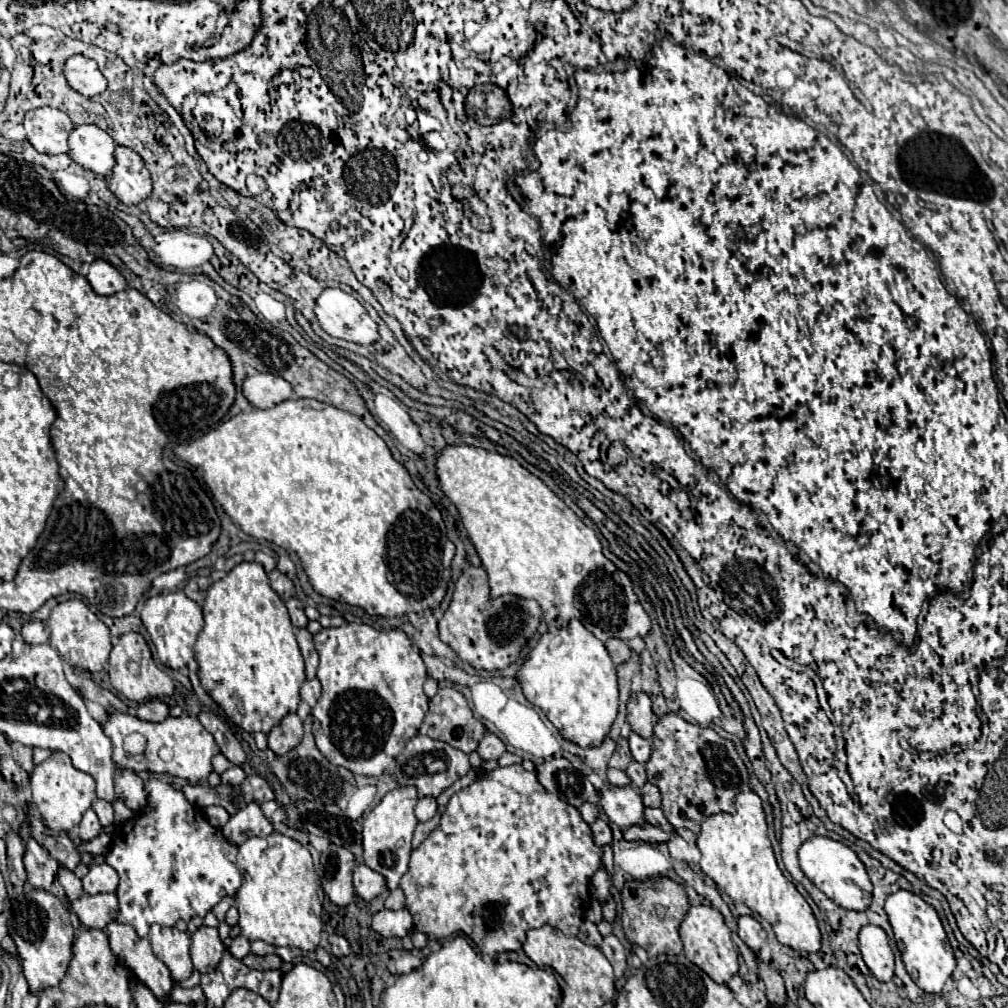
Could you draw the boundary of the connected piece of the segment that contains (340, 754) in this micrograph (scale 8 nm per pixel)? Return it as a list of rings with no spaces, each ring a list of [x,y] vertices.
[[[345,623],[341,627],[333,627],[333,629],[323,629],[321,633],[317,633],[315,637],[315,649],[319,653],[319,669],[317,669],[317,679],[321,681],[323,685],[323,693],[321,693],[321,699],[317,701],[317,705],[313,707],[313,735],[315,735],[315,741],[317,741],[317,747],[319,751],[333,763],[333,765],[341,765],[345,769],[349,769],[351,773],[355,775],[383,775],[385,769],[395,761],[395,757],[405,749],[405,743],[415,737],[419,733],[419,725],[423,723],[425,719],[425,713],[427,713],[427,705],[429,705],[429,699],[427,695],[423,693],[423,683],[427,679],[427,673],[425,673],[425,665],[423,665],[423,659],[419,655],[417,649],[413,649],[411,641],[407,639],[407,635],[399,629],[393,629],[393,631],[377,631],[369,625],[357,625],[357,623]]]

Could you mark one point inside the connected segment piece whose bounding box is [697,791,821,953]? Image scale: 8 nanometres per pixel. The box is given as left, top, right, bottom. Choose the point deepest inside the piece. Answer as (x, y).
(737, 855)

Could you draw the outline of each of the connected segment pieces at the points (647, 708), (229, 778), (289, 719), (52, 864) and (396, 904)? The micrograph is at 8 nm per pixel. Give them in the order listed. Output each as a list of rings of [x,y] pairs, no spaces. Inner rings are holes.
[[[633,693],[627,703],[627,721],[637,735],[643,739],[653,737],[653,725],[657,721],[655,713],[651,711],[651,699],[645,693]]]
[[[233,765],[225,773],[221,773],[221,783],[223,785],[241,785],[245,777],[247,777],[245,771],[239,765]]]
[[[291,713],[269,733],[269,749],[275,755],[287,755],[303,739],[303,723]]]
[[[21,831],[21,835],[23,835],[23,841],[25,841],[25,855],[23,855],[23,865],[25,865],[25,871],[27,871],[27,881],[33,885],[33,887],[37,887],[37,889],[45,889],[45,891],[49,891],[51,889],[51,883],[55,881],[55,875],[57,875],[57,869],[59,869],[59,863],[31,837],[31,835],[25,835],[23,831]]]
[[[397,888],[389,892],[387,899],[385,900],[384,906],[386,909],[399,910],[404,908],[405,896],[400,888]]]

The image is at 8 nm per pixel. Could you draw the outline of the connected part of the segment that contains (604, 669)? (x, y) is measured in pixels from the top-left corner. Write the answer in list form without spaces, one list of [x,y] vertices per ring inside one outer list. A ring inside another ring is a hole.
[[[573,619],[557,633],[547,631],[523,663],[519,679],[527,701],[541,707],[567,741],[597,747],[609,735],[619,707],[617,671],[605,645],[581,621]]]

